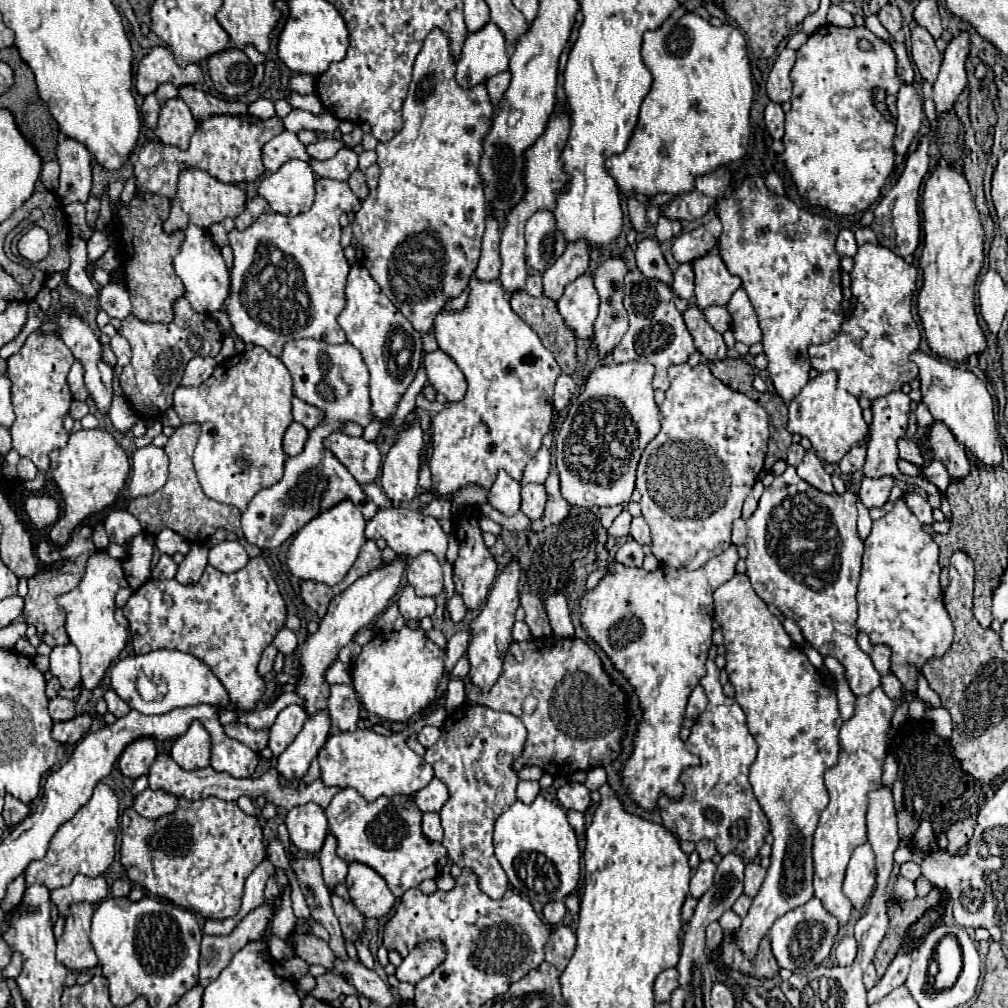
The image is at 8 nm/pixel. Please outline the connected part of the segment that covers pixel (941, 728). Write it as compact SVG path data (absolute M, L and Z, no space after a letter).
M928 708L926 712L926 718L934 724L934 732L946 740L950 740L950 734L954 730L954 724L952 724L952 718L950 714L944 710L944 708L938 708L938 710L932 710Z

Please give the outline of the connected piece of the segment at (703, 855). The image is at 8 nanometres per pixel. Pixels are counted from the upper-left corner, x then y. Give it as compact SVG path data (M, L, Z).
M700 840L700 842L696 844L696 852L698 852L700 860L712 860L712 856L716 854L716 846L714 846L714 842L710 842L710 840Z

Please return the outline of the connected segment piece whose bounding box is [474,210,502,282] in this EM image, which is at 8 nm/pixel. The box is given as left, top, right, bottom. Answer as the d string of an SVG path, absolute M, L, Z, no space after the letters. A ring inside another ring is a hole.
M488 210L488 216L486 216L486 232L484 232L484 238L482 238L482 256L480 256L480 262L478 262L478 268L474 272L474 276L482 282L496 282L498 280L498 270L502 266L502 260L500 260L500 222L498 218L494 218L494 214L490 214Z

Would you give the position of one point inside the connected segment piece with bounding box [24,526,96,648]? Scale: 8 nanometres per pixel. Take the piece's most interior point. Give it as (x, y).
(41, 610)

